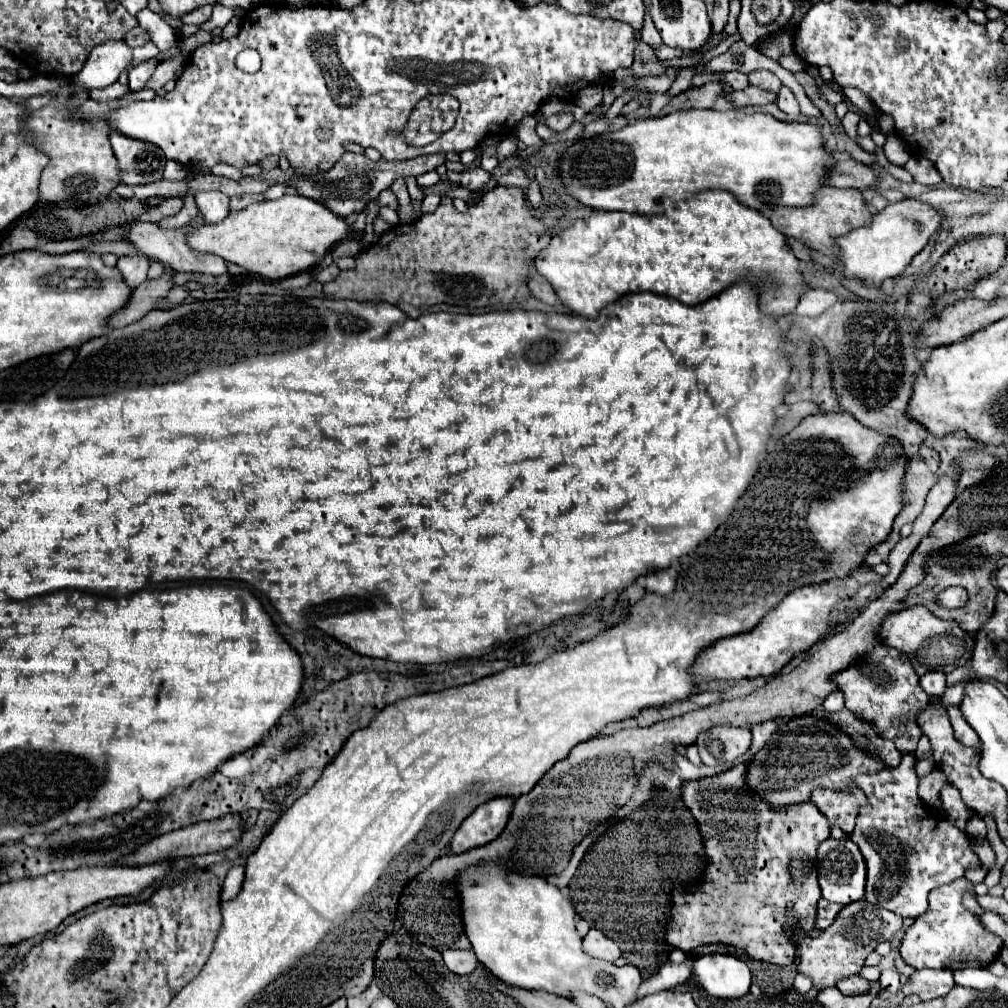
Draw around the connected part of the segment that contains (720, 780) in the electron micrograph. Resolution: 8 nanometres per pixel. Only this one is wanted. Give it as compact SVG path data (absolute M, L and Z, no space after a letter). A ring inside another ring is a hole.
M739 764L709 778L683 782L681 786L683 802L691 810L701 836L705 838L707 866L697 886L673 890L673 908L665 942L685 952L691 952L703 944L731 944L743 948L755 960L793 964L797 944L791 936L787 936L787 912L803 912L803 932L809 934L815 928L817 902L821 898L815 860L817 848L829 838L831 826L817 806L813 806L813 802L801 802L801 806L789 806L789 810L769 810L761 798L753 798L753 794L745 790L747 768L749 764Z

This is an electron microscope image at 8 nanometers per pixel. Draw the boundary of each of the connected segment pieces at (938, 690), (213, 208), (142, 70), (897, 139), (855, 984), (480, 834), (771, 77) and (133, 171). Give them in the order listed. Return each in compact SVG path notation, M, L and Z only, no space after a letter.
M927 672L921 676L921 686L929 696L941 696L945 692L945 674L943 672Z
M199 192L195 200L197 200L197 208L203 212L209 224L221 222L221 218L229 214L229 196L221 192Z
M157 58L143 60L135 68L131 68L129 70L129 88L131 88L131 92L143 90L145 82L151 78L151 74L155 72L155 68L157 68Z
M897 134L887 136L887 142L885 142L883 150L885 150L885 156L889 158L889 162L893 162L897 166L903 166L911 158L905 140L901 136L897 136Z
M859 976L845 978L843 982L837 984L837 988L839 988L839 992L841 992L843 996L857 996L857 994L863 994L863 992L869 990L869 986L871 986L871 984L869 984L867 980L863 980L863 978L859 978Z
M495 798L493 802L485 802L461 826L457 828L451 840L451 852L461 854L471 848L479 848L489 844L493 838L501 834L505 822L509 820L509 810L513 810L515 798Z
M755 70L755 72L747 74L747 78L749 78L749 84L751 84L751 86L763 88L763 90L779 92L779 88L781 88L779 78L777 78L773 72L769 72L769 70Z
M111 130L111 146L121 168L121 182L149 184L163 178L167 160L159 146L135 142L135 138L125 138L125 134L117 134L117 130Z

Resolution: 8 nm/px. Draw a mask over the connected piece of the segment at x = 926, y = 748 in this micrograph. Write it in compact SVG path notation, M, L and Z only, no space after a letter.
M922 734L921 738L919 739L914 755L917 756L919 759L928 759L933 764L936 764L933 758L933 753L931 751L929 738L925 734Z

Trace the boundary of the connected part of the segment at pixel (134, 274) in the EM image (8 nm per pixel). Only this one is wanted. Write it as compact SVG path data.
M141 252L137 254L127 254L127 256L121 256L119 262L117 262L117 268L121 270L125 282L131 286L131 288L137 288L141 282L147 280L147 270L149 270L149 258Z

